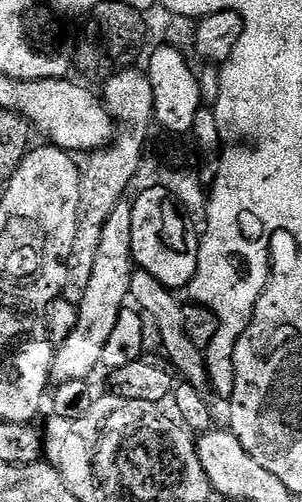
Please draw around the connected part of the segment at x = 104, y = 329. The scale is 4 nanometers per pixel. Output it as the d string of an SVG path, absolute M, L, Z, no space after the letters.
M121 204L105 225L92 278L82 291L83 303L80 301L77 306L79 319L75 331L62 339L61 345L55 352L53 374L60 383L90 379L95 374L94 370L100 369L103 354L107 352L107 345L114 336L116 326L120 324L120 317L125 310L123 301L128 301L131 278L137 270L132 232L131 211L126 205Z

